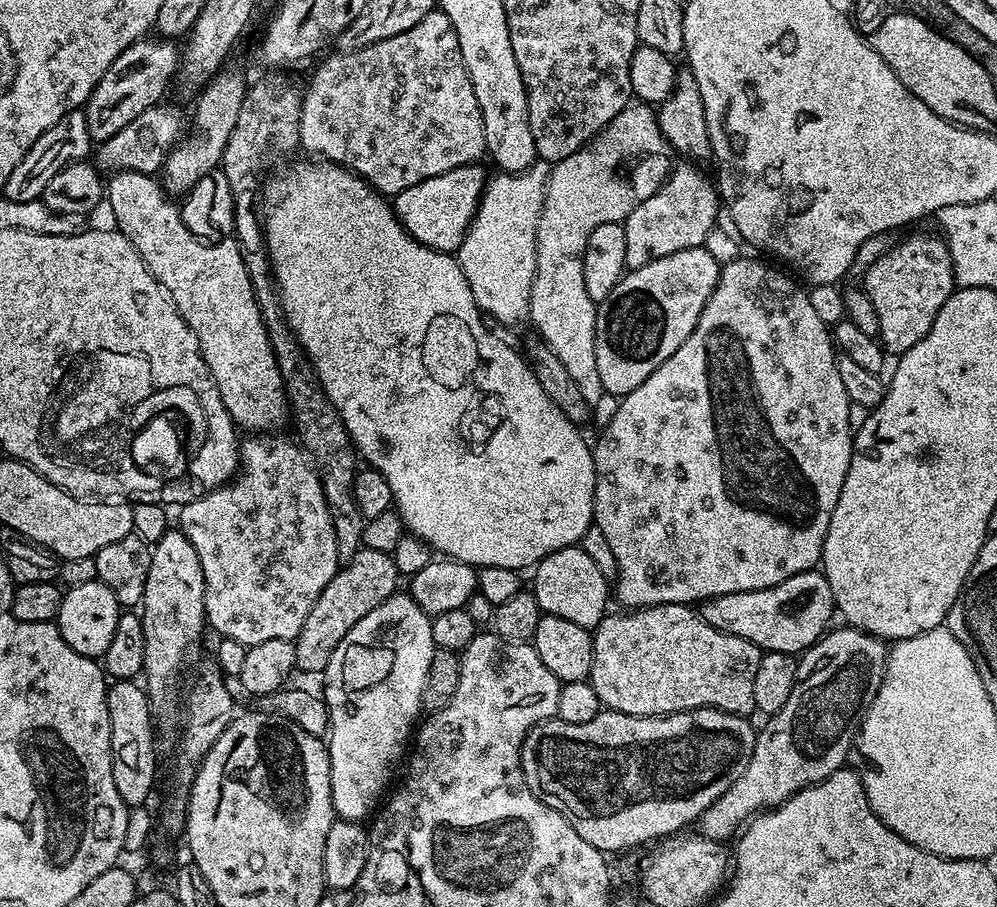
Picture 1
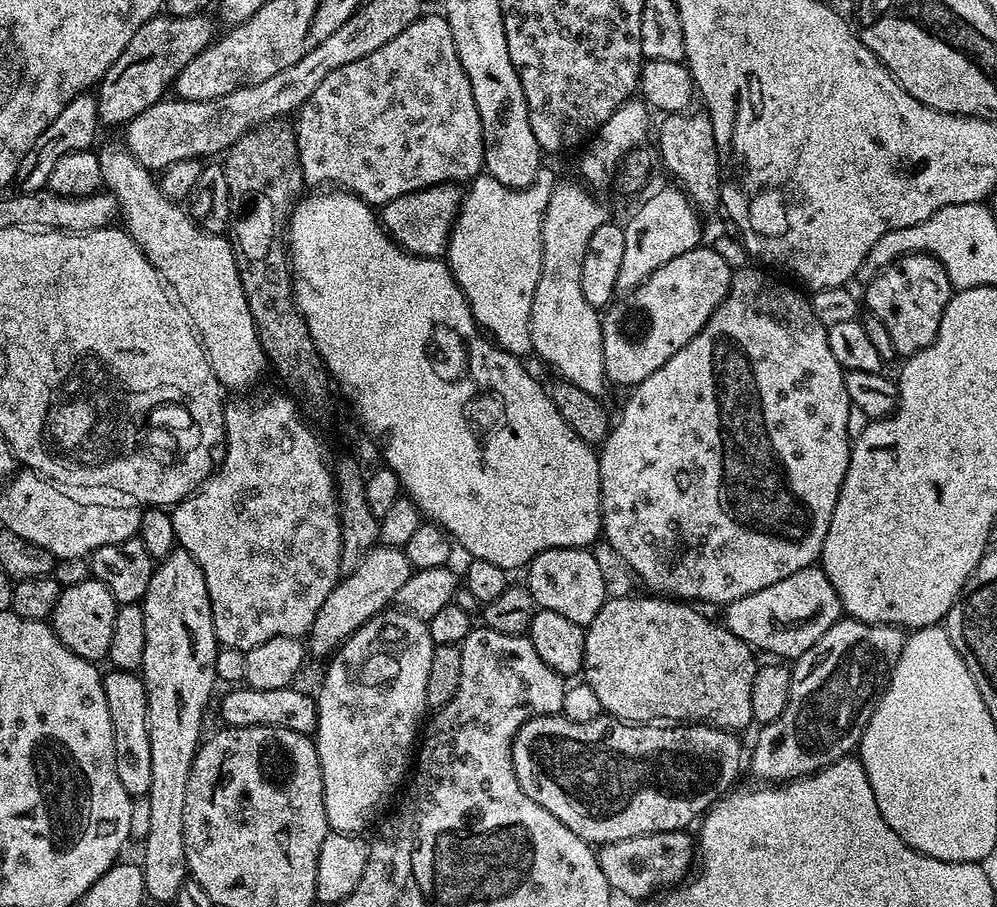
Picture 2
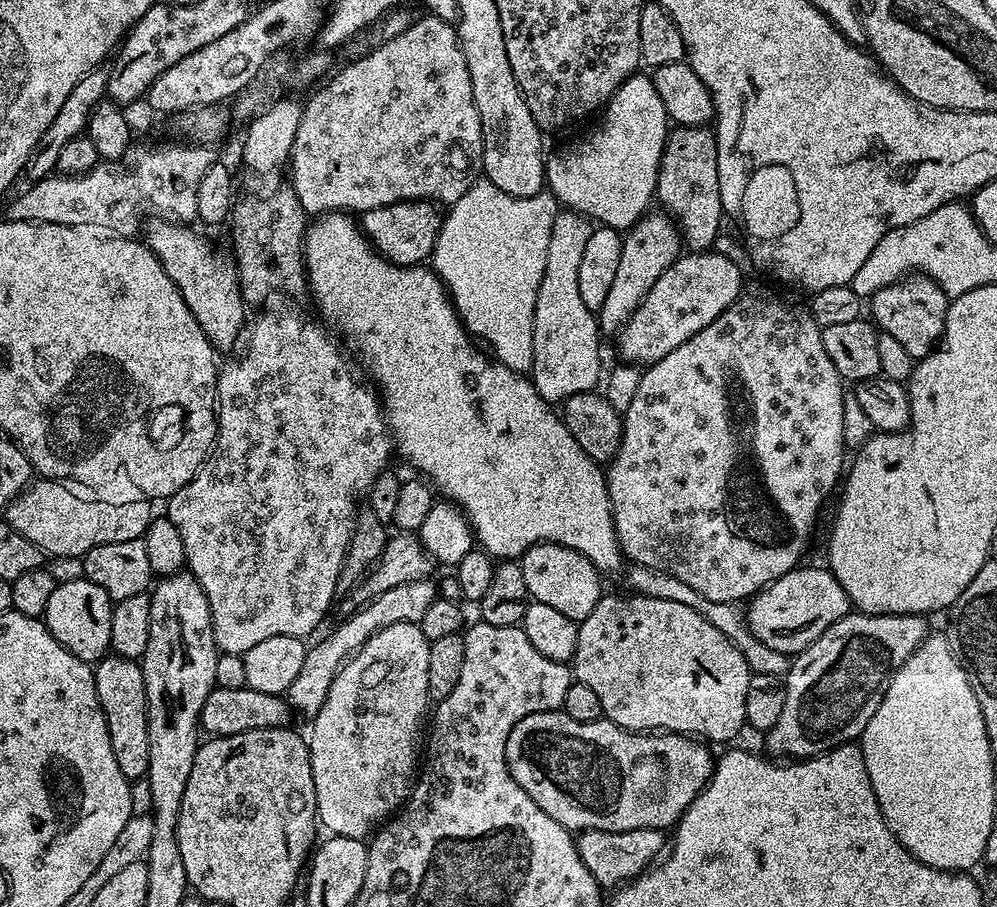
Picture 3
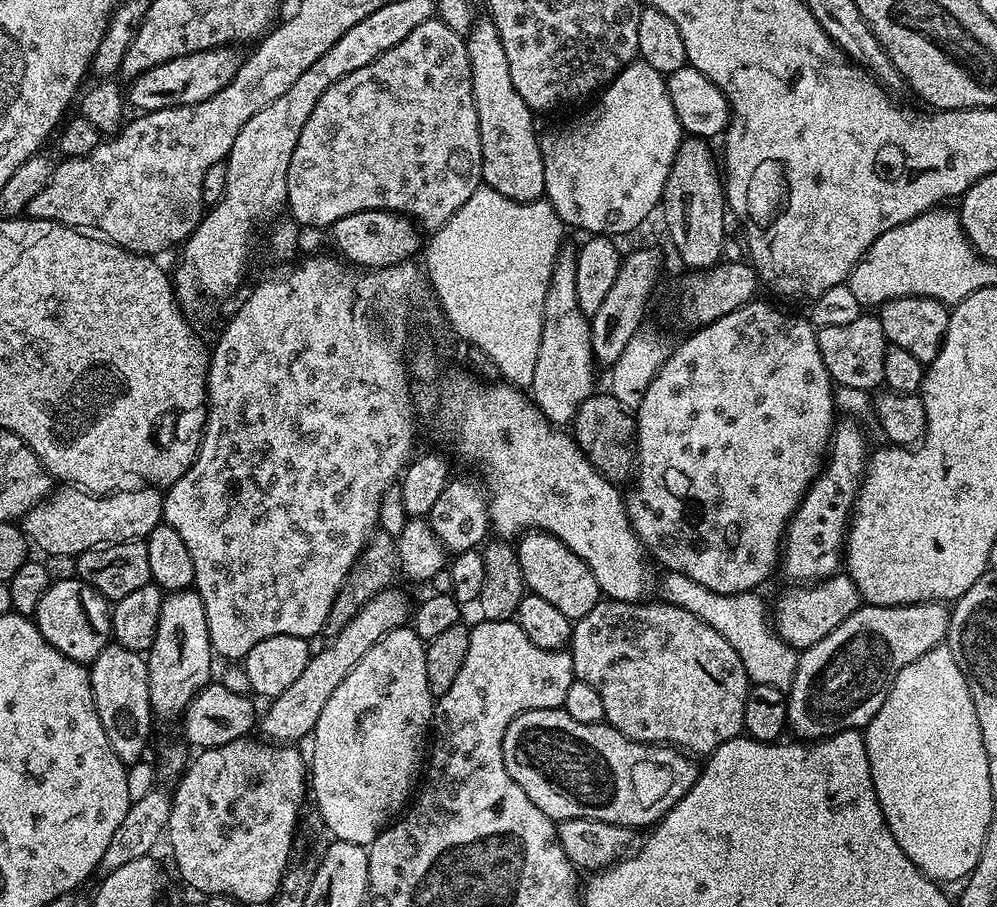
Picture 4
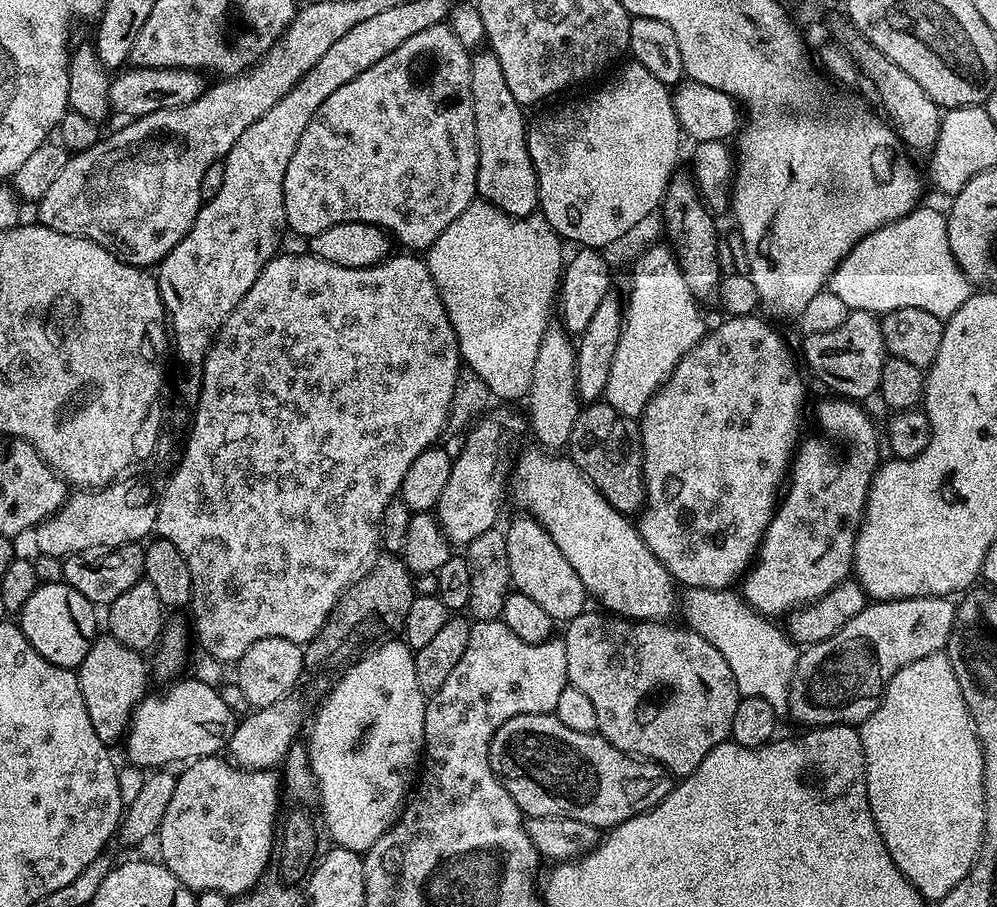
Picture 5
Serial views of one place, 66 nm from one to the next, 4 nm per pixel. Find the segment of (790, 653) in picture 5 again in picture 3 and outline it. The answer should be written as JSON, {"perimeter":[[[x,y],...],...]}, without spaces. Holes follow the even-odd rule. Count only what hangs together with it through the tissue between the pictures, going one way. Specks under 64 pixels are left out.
{"perimeter":[[[631,565],[624,580],[631,593],[646,597],[662,598],[663,601],[680,602],[683,605],[690,606],[691,609],[698,610],[712,626],[718,628],[726,634],[729,641],[740,649],[740,652],[747,660],[749,669],[754,673],[770,673],[772,675],[783,675],[787,673],[790,667],[789,657],[782,652],[771,650],[764,643],[753,636],[749,630],[747,613],[739,603],[710,602],[702,594],[687,586],[681,579],[674,578],[673,575],[659,571],[657,568],[642,567],[640,565]]]}

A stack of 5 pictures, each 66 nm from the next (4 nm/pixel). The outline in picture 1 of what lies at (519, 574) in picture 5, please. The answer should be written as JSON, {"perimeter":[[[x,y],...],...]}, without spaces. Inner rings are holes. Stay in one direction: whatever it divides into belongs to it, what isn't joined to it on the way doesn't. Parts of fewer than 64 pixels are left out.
{"perimeter":[[[579,546],[563,548],[535,565],[536,577],[532,580],[530,591],[535,596],[541,613],[546,616],[566,618],[574,626],[594,630],[604,621],[610,604],[610,580],[598,570],[597,563]]]}

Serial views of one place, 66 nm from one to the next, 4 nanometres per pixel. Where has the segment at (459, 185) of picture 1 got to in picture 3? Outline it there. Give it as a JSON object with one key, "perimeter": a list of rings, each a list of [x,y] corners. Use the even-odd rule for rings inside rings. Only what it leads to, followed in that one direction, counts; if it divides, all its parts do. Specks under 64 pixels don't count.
{"perimeter":[[[403,200],[363,213],[358,223],[381,256],[401,266],[420,266],[431,257],[434,250],[440,233],[442,212],[430,200]]]}

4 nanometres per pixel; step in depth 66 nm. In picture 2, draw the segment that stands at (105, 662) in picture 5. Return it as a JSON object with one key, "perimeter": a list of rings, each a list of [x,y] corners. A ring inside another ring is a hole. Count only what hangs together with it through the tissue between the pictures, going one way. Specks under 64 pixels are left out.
{"perimeter":[[[108,670],[103,673],[104,693],[106,694],[106,706],[110,710],[112,729],[114,730],[114,766],[118,766],[118,778],[128,795],[147,796],[150,790],[151,763],[150,763],[150,734],[146,722],[146,690],[143,679],[136,672],[122,672]]]}

